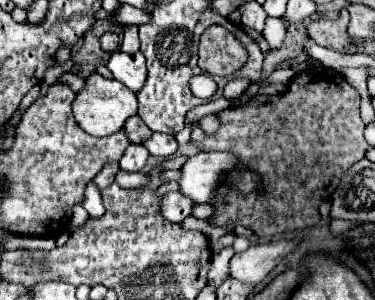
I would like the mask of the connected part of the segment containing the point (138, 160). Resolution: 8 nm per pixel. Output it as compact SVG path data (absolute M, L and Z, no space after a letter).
M129 144L119 166L121 170L127 170L127 172L139 172L145 166L147 158L149 158L149 152L143 144Z

